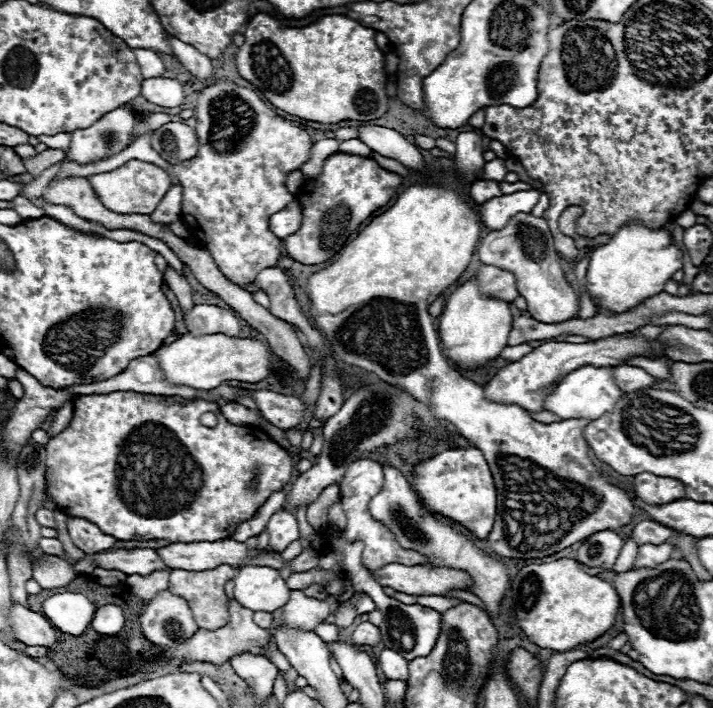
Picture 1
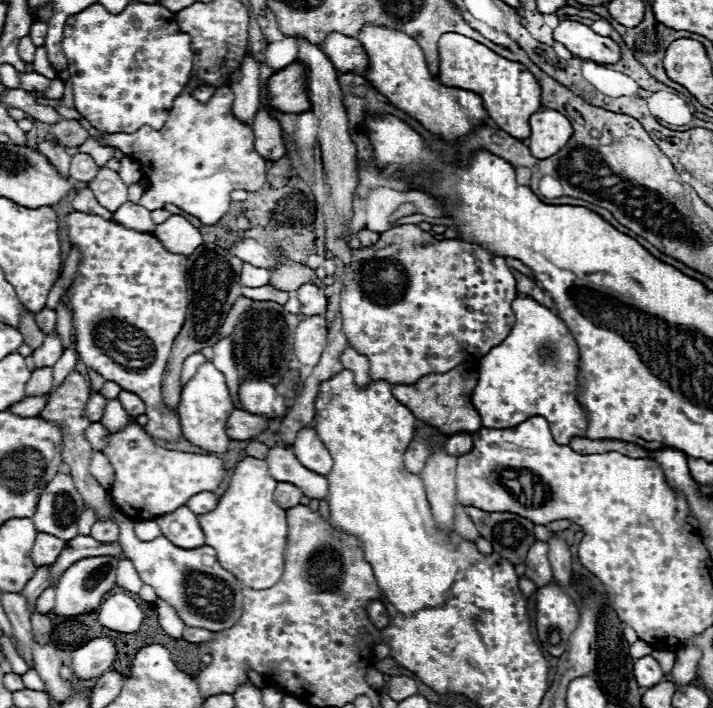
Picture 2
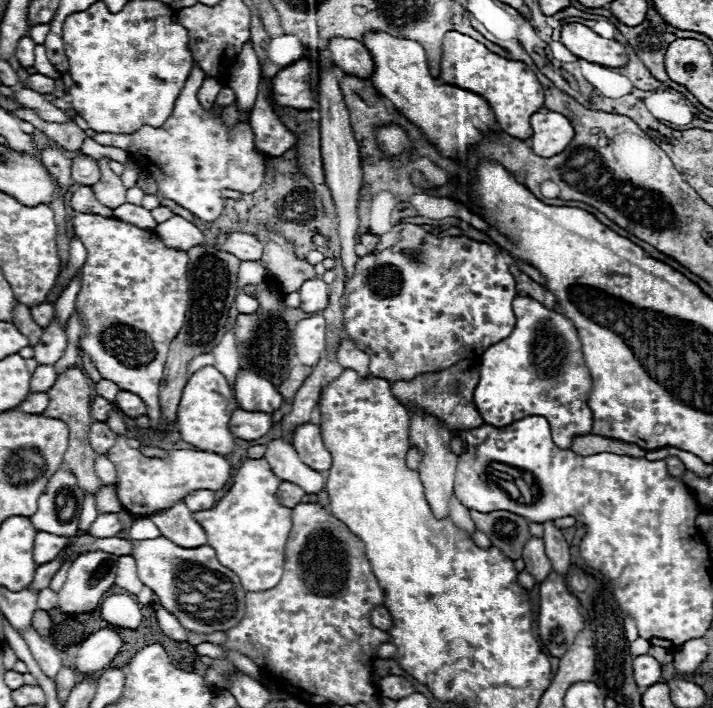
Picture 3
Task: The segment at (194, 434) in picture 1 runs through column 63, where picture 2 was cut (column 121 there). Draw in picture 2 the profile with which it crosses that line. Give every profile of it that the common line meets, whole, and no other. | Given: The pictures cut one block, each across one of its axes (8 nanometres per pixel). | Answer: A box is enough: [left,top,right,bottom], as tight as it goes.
[102,420,226,522]

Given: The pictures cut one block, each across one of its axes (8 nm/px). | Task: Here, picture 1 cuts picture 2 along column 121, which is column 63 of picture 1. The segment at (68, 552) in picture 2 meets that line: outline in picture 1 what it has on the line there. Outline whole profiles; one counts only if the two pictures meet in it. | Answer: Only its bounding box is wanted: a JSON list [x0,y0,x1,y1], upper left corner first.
[38,538,64,558]

